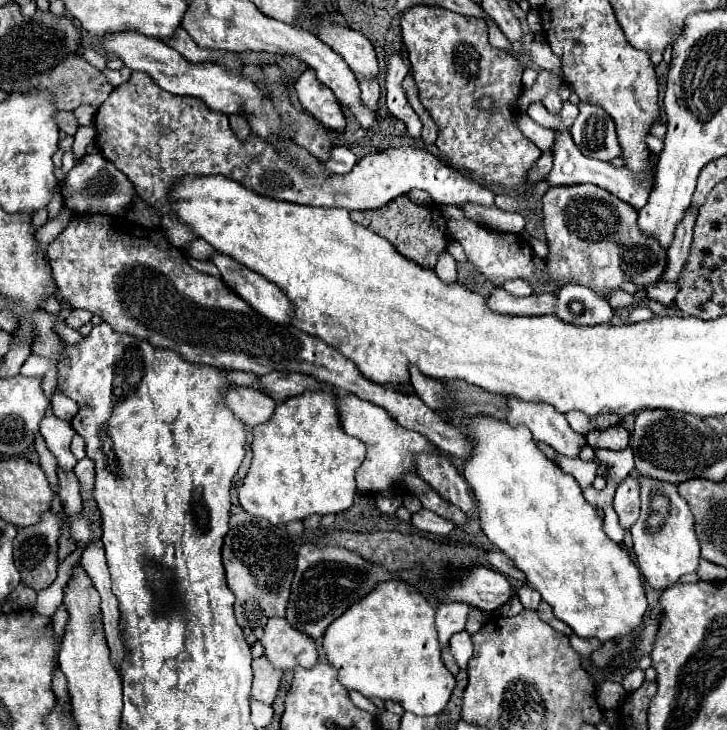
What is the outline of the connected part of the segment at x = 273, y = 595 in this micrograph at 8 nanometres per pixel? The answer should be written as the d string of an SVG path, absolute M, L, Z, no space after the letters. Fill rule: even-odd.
M244 511L232 515L230 531L224 537L222 561L228 587L236 595L234 613L242 629L262 629L270 617L284 617L296 569L296 547L286 531Z

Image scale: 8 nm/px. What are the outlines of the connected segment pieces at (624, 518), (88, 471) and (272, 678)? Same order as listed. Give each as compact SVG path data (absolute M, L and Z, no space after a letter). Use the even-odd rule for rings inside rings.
M626 477L620 487L616 489L616 497L614 497L614 511L618 513L620 525L624 529L630 529L634 525L634 521L638 519L640 513L640 497L638 497L638 481L634 477Z
M84 457L82 461L78 461L76 465L76 475L82 483L82 491L86 491L86 495L90 497L90 503L94 505L94 499L92 499L92 487L94 487L94 461Z
M266 657L254 659L252 669L254 669L254 681L252 681L250 699L256 699L256 701L272 705L274 699L276 699L278 687L280 687L282 671L274 669Z

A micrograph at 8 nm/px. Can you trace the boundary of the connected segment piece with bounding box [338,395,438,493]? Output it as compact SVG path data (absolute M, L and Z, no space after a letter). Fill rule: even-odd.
M342 395L338 399L340 407L340 423L348 435L358 437L366 445L366 459L362 461L360 469L356 471L356 483L360 493L380 493L392 487L398 487L402 483L404 475L416 475L414 457L420 453L436 455L438 449L428 443L426 437L422 437L416 431L404 429L398 425L390 413L370 401L362 401L354 395Z

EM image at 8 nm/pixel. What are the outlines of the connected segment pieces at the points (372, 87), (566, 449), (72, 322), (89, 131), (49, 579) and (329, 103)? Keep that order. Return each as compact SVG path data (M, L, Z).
M376 79L360 81L360 91L362 91L362 103L368 105L370 109L378 109L378 97L380 97L378 81Z
M506 397L508 403L508 423L526 425L534 441L548 443L556 453L566 457L578 457L580 449L586 445L586 437L572 431L566 417L550 405L538 405L534 401L518 401L518 397Z
M74 309L68 317L66 317L66 325L68 327L72 327L72 329L80 329L82 325L86 325L86 323L90 323L90 319L92 319L92 315L90 315L90 311L82 311L82 309Z
M80 127L78 129L78 133L74 135L74 157L76 159L80 159L80 157L84 157L84 153L86 153L86 147L94 141L94 137L96 137L96 133L94 133L94 129L92 127Z
M52 511L42 513L38 523L18 529L18 535L14 539L14 563L22 575L22 583L32 587L34 591L50 587L58 575L58 537L60 517Z
M306 69L294 87L302 107L310 115L314 115L322 125L332 131L344 131L346 121L336 95L314 77L312 69Z

